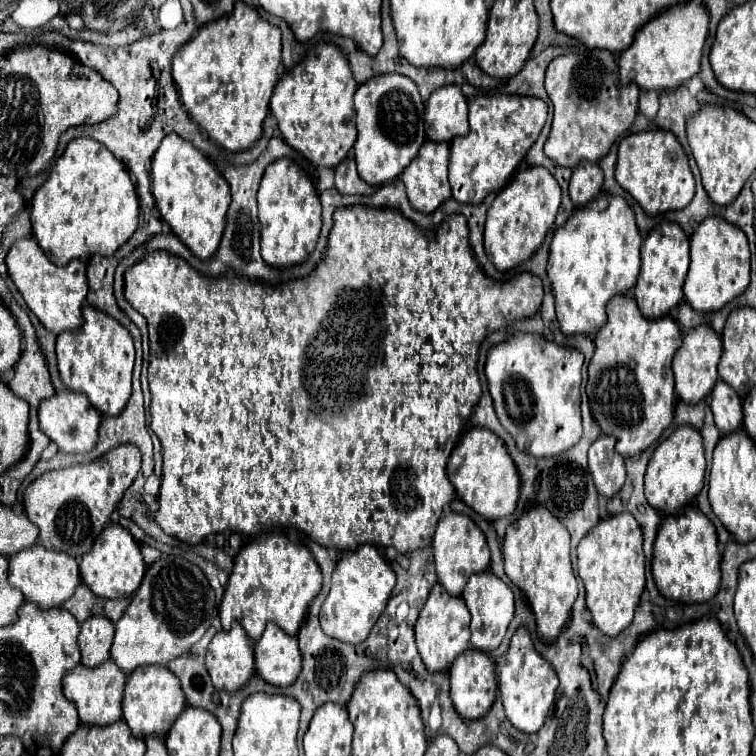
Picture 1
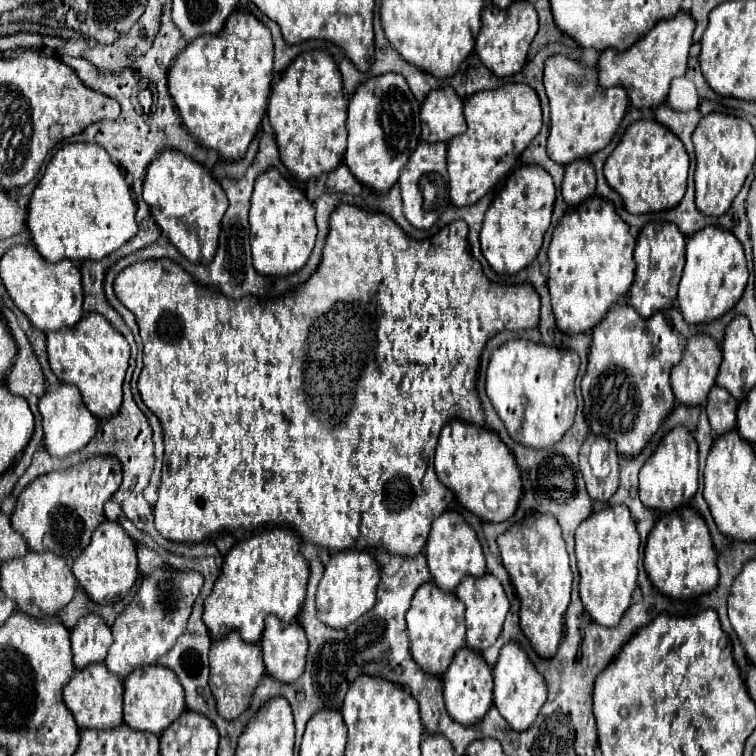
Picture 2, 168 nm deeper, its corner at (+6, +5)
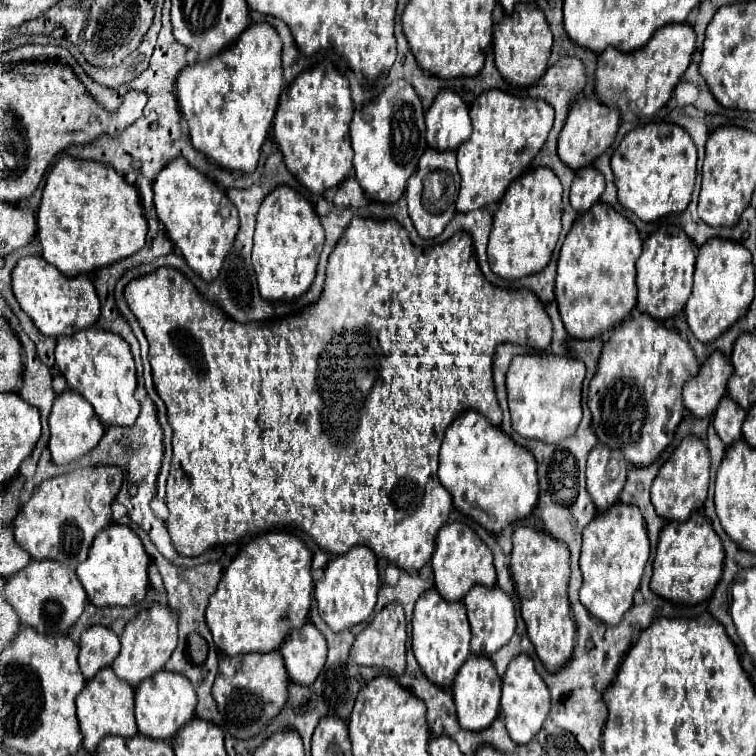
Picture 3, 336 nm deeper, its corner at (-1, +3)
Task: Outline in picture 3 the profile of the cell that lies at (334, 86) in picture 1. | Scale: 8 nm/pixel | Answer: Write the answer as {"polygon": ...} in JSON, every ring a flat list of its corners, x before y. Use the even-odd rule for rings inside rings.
{"polygon":[[329,60,305,70,283,92,275,114,275,140,283,152,287,170,311,192,325,192,339,186,353,170,353,150,349,140,349,122,353,118,353,100,349,82]]}

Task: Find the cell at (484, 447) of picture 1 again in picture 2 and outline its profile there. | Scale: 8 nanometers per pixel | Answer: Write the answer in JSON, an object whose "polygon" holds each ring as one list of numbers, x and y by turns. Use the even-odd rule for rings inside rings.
{"polygon":[[462,420,448,422,440,432,434,468,438,480,450,488,458,502,478,518,488,522,502,522,516,512,522,494,520,468,508,446,494,432]]}

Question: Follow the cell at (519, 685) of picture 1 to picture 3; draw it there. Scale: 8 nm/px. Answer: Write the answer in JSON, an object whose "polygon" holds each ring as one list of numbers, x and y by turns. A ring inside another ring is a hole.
{"polygon":[[523,654,519,658,513,658,503,678,503,694,501,694,501,718,505,720,509,736,517,744,527,744,541,730,547,714,549,714,549,688,537,674,533,660]]}

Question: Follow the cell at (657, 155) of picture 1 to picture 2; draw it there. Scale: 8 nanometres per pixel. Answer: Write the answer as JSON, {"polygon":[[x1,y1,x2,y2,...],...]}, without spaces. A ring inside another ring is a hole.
{"polygon":[[638,120,626,128,618,146,604,164,608,184,622,196,632,214,648,214,674,208,684,198,690,160,682,142,656,120]]}

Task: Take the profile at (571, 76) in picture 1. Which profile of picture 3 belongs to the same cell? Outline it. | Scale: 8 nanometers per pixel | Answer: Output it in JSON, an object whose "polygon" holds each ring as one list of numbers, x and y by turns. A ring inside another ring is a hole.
{"polygon":[[597,96,575,100,575,104,569,110,569,118,563,126,563,132,559,136,559,158,569,168,579,170,583,166,591,166,595,158,599,158,615,140,619,128,619,112,615,108,603,106]]}

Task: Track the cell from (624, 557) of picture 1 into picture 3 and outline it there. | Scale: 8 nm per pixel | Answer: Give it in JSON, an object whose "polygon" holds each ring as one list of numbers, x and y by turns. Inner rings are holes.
{"polygon":[[617,502,611,510,599,512,583,530,581,546,581,572,583,586,579,590,581,604,591,616,615,626,623,614,633,606,633,594,639,590,645,564,649,560,649,538,645,520,637,506]]}

